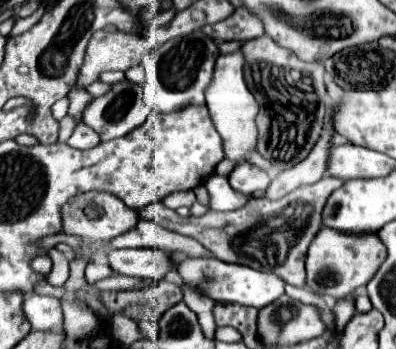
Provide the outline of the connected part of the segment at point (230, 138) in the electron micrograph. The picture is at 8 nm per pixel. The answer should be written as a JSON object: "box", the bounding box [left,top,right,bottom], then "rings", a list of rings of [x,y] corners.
{"box":[206,51,258,163],"rings":[[[240,51],[220,55],[214,69],[212,85],[206,89],[206,107],[210,111],[210,117],[218,129],[218,133],[224,137],[224,151],[226,159],[232,159],[236,163],[244,163],[248,153],[256,147],[256,123],[254,117],[258,113],[256,99],[248,91],[244,83],[244,55]]]}

